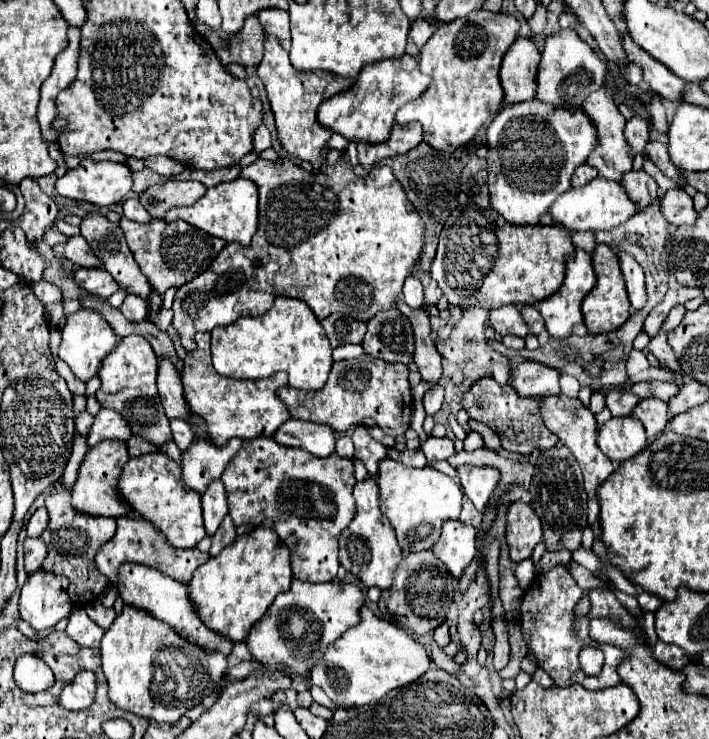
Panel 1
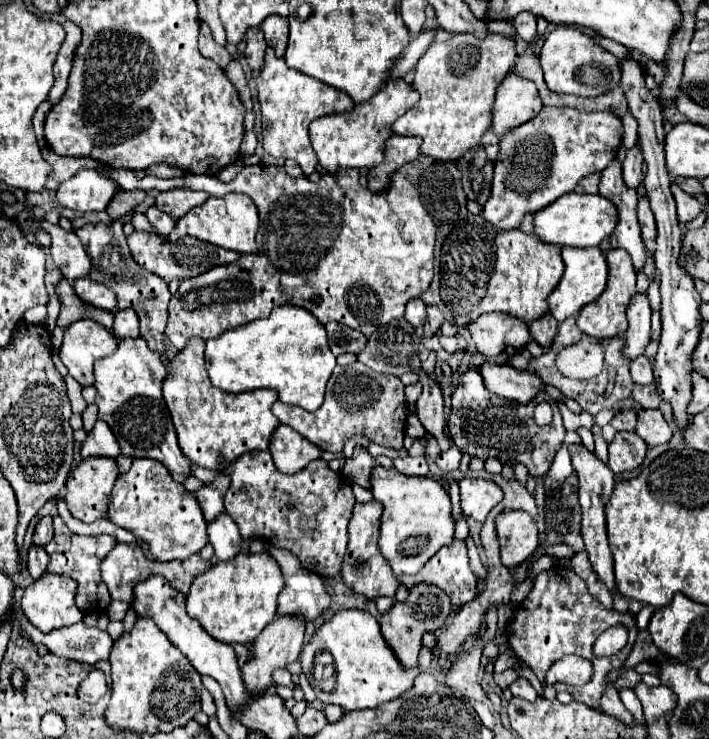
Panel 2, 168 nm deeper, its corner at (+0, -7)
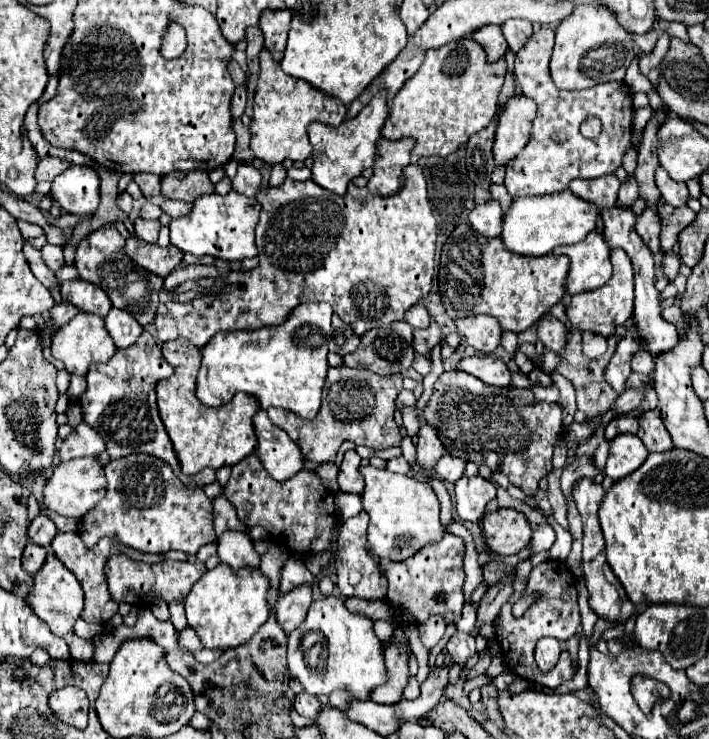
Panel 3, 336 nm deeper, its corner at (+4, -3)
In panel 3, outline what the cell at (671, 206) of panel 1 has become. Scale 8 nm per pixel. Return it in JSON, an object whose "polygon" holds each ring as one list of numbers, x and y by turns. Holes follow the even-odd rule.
{"polygon":[[661,167,657,169,655,179,657,179,657,187,659,187,661,197,663,197,665,203,669,203,669,205,673,205,673,207,683,207,683,205,687,205,687,201,689,201,689,191,687,191,687,185,685,185,685,183,673,181,673,179,665,173,665,169,661,169]]}

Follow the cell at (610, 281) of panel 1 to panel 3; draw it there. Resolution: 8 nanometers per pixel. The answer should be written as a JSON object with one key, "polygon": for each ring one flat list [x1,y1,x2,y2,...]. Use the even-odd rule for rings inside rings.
{"polygon":[[611,249,611,263,613,263,613,275,611,279,591,293,573,295,571,303,567,307,567,319,573,327,581,331,591,331,603,337,611,337,617,327,625,325,629,317,633,317,633,269,629,257,623,253,623,249]]}

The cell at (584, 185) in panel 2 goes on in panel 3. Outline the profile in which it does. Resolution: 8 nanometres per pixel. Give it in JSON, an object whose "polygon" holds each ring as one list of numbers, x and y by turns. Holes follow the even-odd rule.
{"polygon":[[605,175,605,177,595,177,593,181,573,179,569,189,577,197,595,203,601,209,601,207,613,207,617,203,619,185,621,185,621,181,615,175]]}

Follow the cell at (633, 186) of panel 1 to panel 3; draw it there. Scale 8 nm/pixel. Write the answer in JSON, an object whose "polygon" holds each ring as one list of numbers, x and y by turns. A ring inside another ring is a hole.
{"polygon":[[647,207,639,217,637,217,637,233,645,241,645,245,657,253,659,251,659,233,661,233,661,223,657,217,657,211]]}

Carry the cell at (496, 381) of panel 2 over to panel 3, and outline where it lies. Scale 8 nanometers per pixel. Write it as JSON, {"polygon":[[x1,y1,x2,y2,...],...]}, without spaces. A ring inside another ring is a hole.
{"polygon":[[489,355,465,357,459,361,459,369,463,369,465,373,473,373,483,383,493,385,493,387,511,385,511,371,509,371,507,363,499,357,489,357]]}

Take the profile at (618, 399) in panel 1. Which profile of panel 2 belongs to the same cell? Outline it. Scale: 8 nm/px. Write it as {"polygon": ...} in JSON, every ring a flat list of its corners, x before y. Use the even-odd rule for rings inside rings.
{"polygon":[[621,411,613,417,611,425,617,429,617,431,635,431,635,423,637,423,637,415,635,411]]}

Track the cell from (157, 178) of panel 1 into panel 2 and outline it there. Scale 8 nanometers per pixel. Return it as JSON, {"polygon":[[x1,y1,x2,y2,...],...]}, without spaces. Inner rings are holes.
{"polygon":[[121,191,113,197,113,203,109,203,109,209,105,209,109,213,111,219,121,219,123,215,127,215,129,211,133,211,143,199,145,199,145,191]]}

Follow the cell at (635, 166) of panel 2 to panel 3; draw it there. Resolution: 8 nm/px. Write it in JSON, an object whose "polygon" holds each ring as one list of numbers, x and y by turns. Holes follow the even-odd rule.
{"polygon":[[629,175,619,189,619,201,623,207,631,207,633,201,639,197,639,189,637,189,637,179,635,175]]}

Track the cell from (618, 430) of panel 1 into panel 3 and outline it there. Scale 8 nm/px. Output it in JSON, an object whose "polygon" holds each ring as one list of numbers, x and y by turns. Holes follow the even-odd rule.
{"polygon":[[621,433,609,443,609,459,605,465,605,473,613,479,619,481,625,475,633,473,645,459,647,459,647,449,641,445,641,439,633,433]]}

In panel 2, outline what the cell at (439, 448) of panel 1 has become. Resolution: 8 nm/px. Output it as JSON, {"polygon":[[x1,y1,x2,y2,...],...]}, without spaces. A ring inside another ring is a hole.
{"polygon":[[451,447,447,451,441,451,439,457,437,457,437,465,443,473,451,473,451,471,457,471,459,469,459,463,461,463,461,451,457,447]]}

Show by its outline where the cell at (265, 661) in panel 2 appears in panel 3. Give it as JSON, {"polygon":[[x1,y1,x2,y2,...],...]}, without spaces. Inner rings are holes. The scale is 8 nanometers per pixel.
{"polygon":[[301,585,293,589,291,593,279,597,275,605,275,617,281,629,285,633,291,633,293,629,301,627,301,623,307,617,309,605,311,605,311,587,309,585]]}

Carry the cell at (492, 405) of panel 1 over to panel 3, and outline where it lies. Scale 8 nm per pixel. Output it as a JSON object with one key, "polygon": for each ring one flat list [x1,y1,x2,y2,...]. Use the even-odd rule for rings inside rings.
{"polygon":[[445,371,437,379,433,397,425,407,425,419,437,427,447,453,477,465,487,465,491,471,501,471,513,485,521,487,525,495,535,495,539,481,553,469,551,457,553,445,561,433,561,407,557,403,533,403,531,389,491,387,465,371]]}

